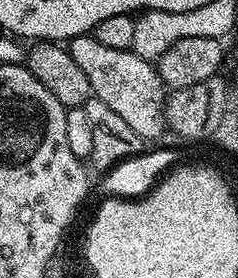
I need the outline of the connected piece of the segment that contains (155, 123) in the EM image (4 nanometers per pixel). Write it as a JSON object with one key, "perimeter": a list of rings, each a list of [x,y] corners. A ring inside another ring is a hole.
{"perimeter":[[[94,34],[76,36],[74,39],[67,41],[66,47],[69,54],[74,58],[74,62],[78,62],[79,68],[85,72],[86,79],[90,82],[93,97],[106,102],[106,106],[110,106],[110,110],[115,110],[133,128],[134,134],[140,136],[141,141],[156,140],[163,132],[165,134],[166,89],[157,65],[153,61],[144,60],[138,53],[131,50],[113,50],[111,46],[98,42],[98,38]]]}

